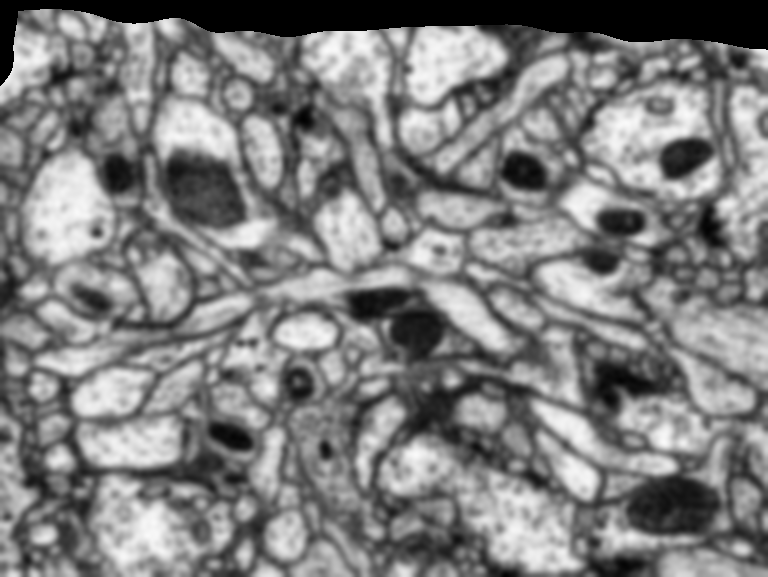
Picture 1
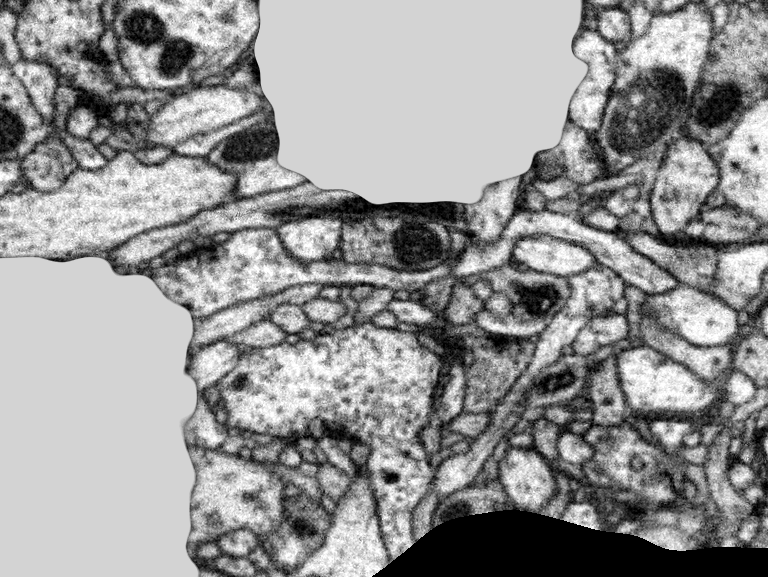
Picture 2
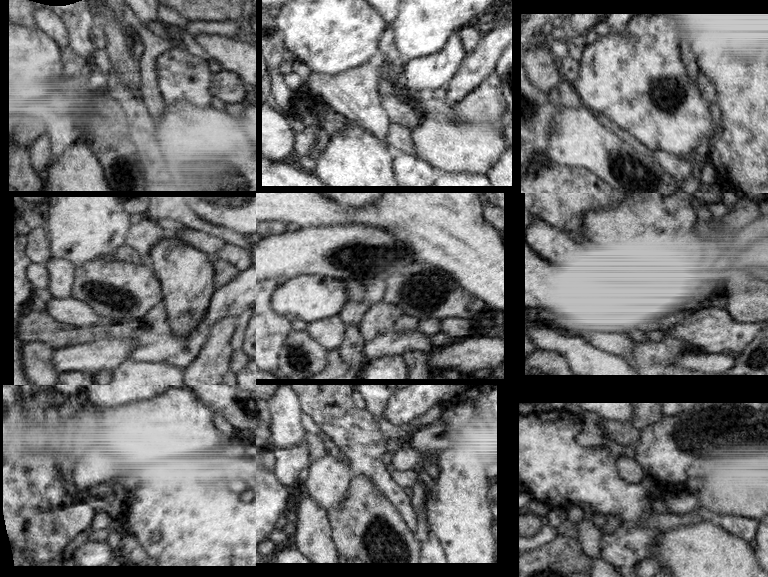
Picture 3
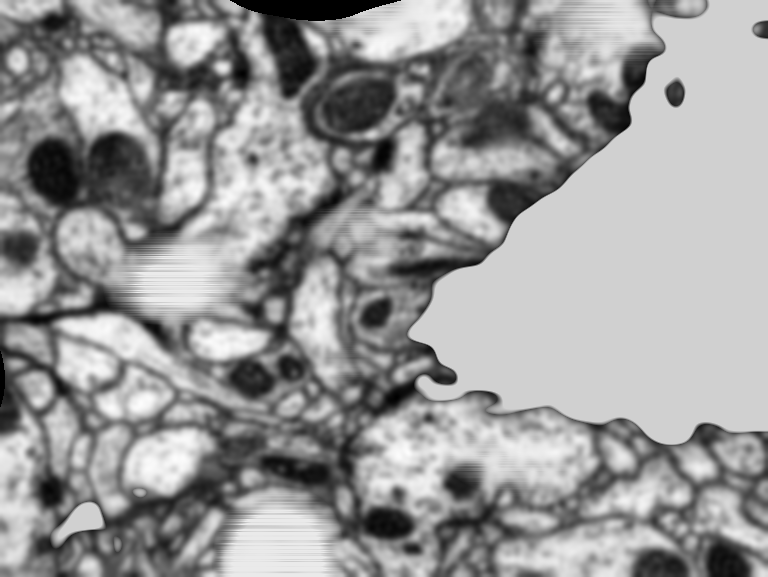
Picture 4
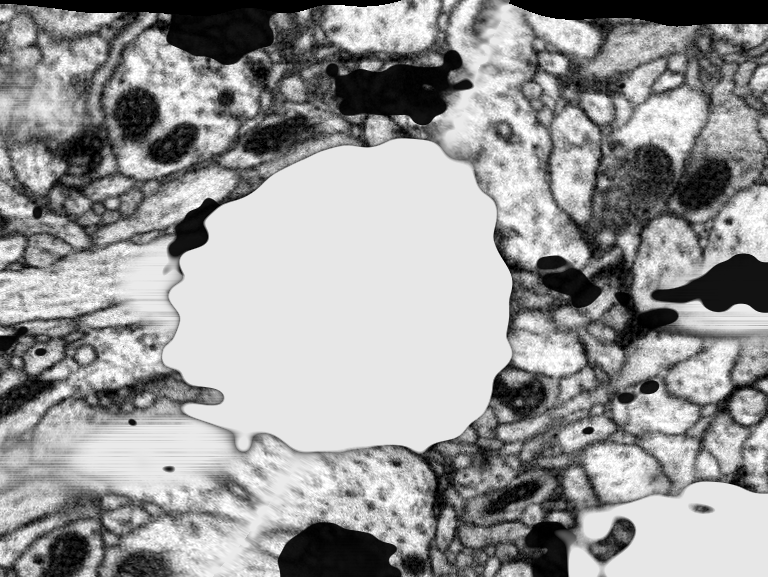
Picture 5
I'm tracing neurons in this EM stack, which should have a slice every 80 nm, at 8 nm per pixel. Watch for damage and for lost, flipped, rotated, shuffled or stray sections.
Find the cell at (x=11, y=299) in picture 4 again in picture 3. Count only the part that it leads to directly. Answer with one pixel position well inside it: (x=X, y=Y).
(x=87, y=222)

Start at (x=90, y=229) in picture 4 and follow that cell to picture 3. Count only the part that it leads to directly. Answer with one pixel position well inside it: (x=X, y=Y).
(x=187, y=279)

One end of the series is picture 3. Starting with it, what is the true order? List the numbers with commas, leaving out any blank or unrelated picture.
3, 1, 2, 5, 4

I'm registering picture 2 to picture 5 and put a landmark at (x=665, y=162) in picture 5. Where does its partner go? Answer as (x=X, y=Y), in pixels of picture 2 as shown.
(x=678, y=76)

